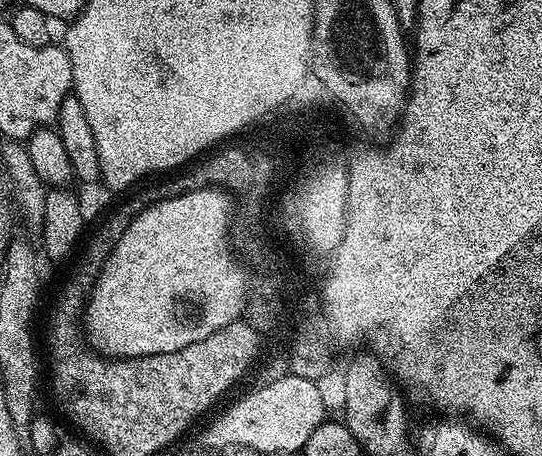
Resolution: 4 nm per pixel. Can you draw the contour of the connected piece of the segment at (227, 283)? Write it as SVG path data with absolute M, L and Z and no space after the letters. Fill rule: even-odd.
M220 188L191 190L186 193L169 195L166 201L157 201L153 206L145 207L113 247L113 253L106 260L101 269L83 308L83 334L84 339L93 352L104 358L146 357L147 355L163 355L171 351L179 351L183 347L191 347L191 343L199 343L199 339L207 339L220 329L227 329L229 324L238 320L237 300L242 294L233 290L237 281L235 269L229 265L229 252L227 252L227 203L230 198Z

